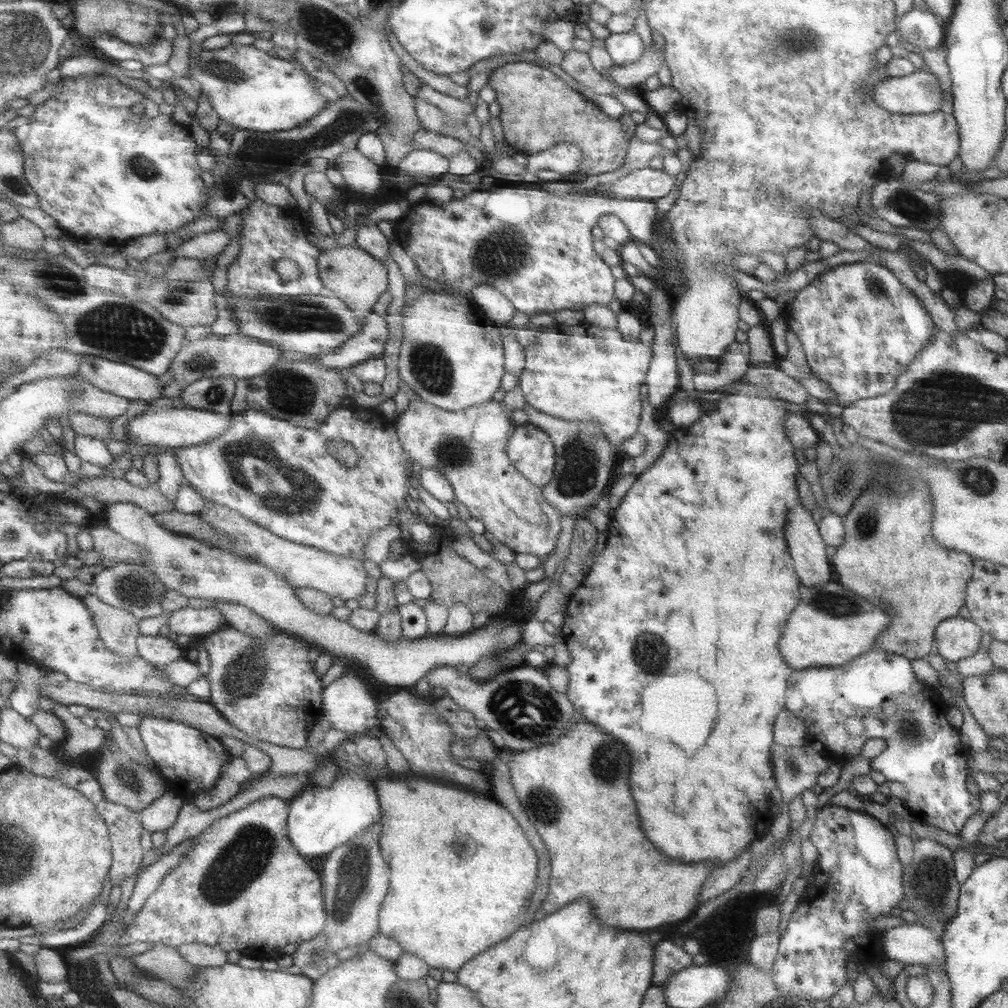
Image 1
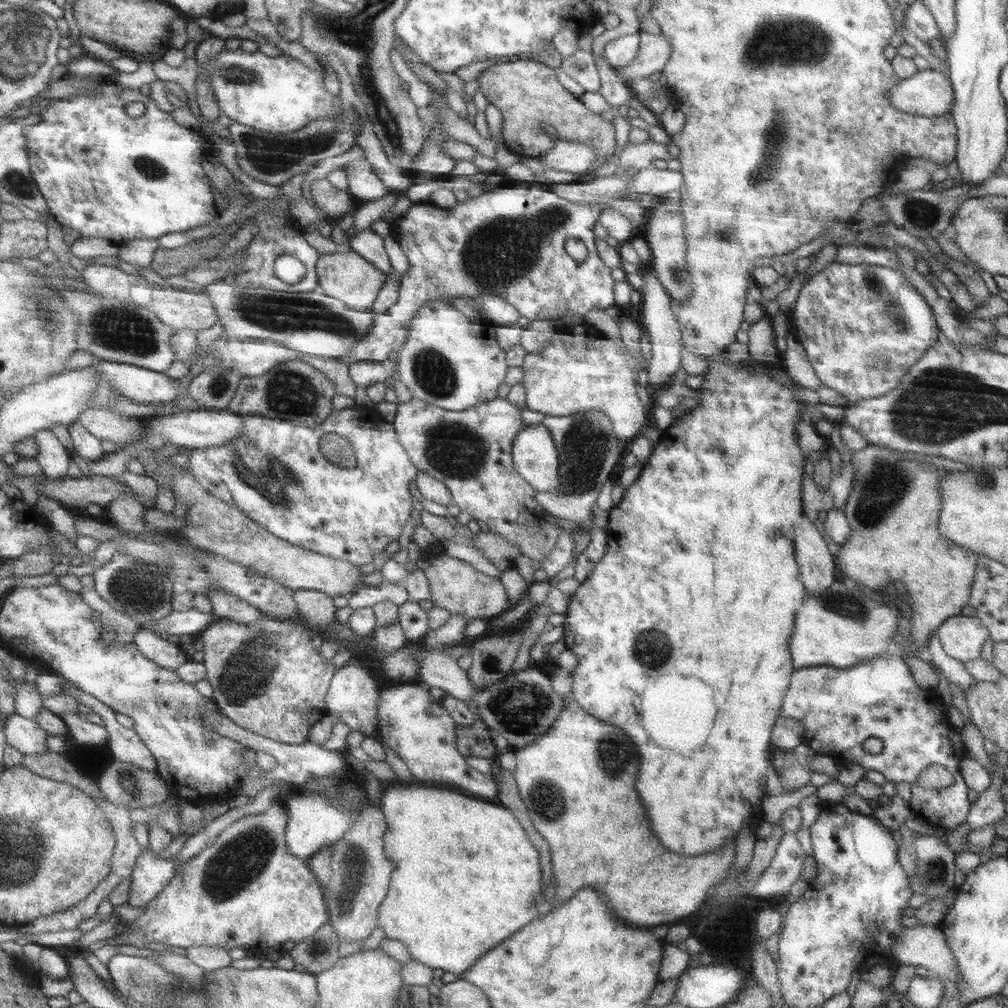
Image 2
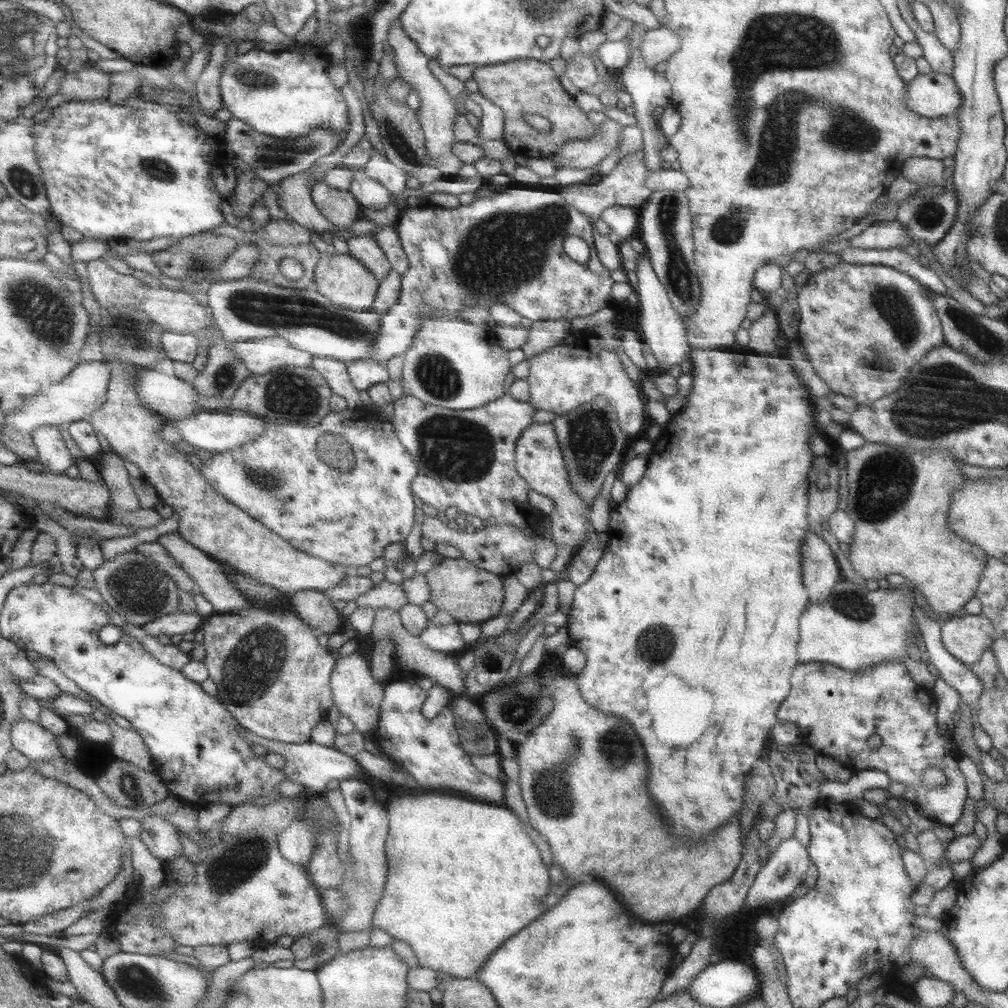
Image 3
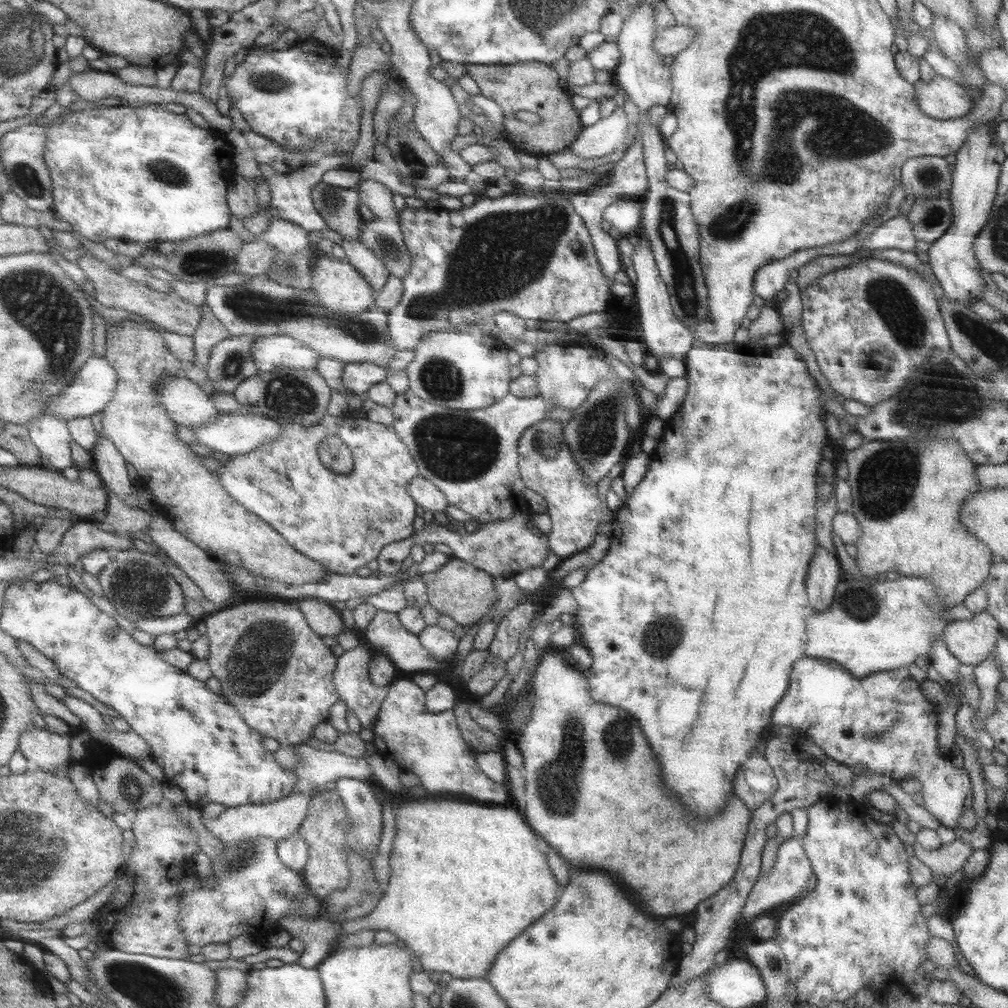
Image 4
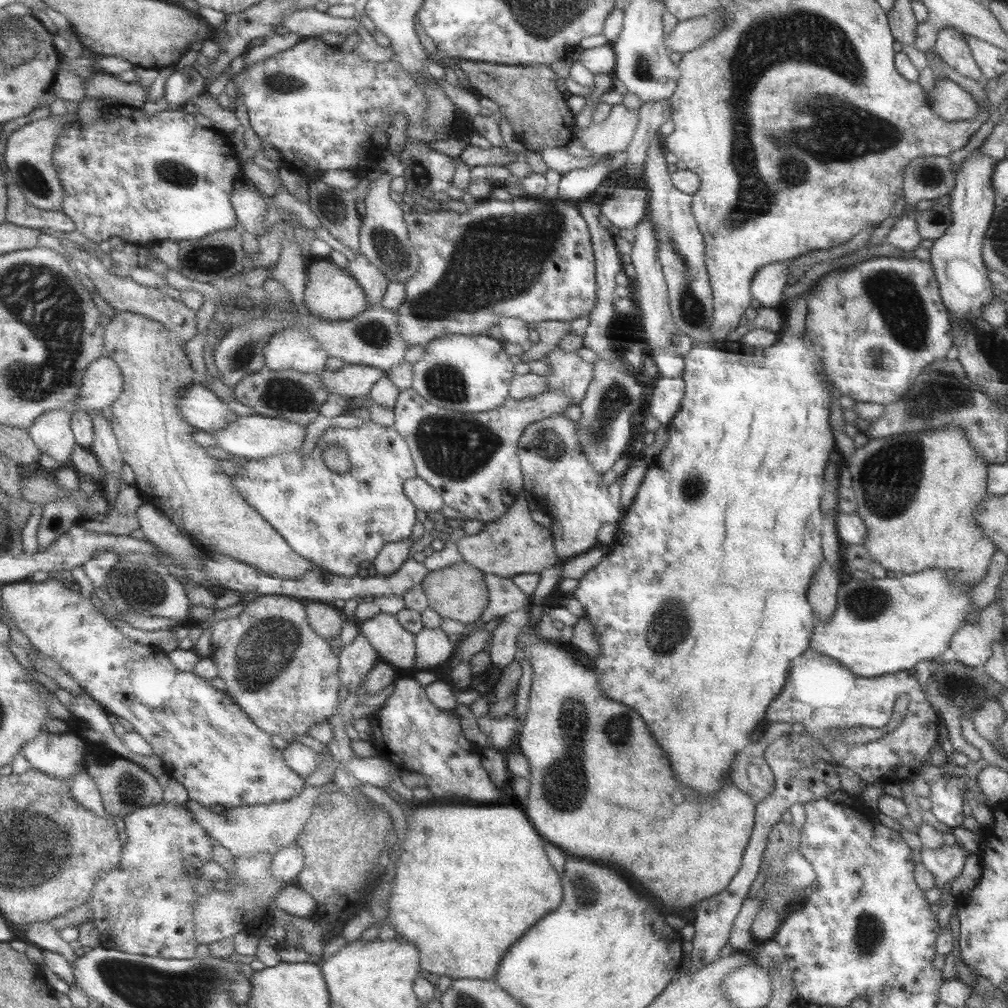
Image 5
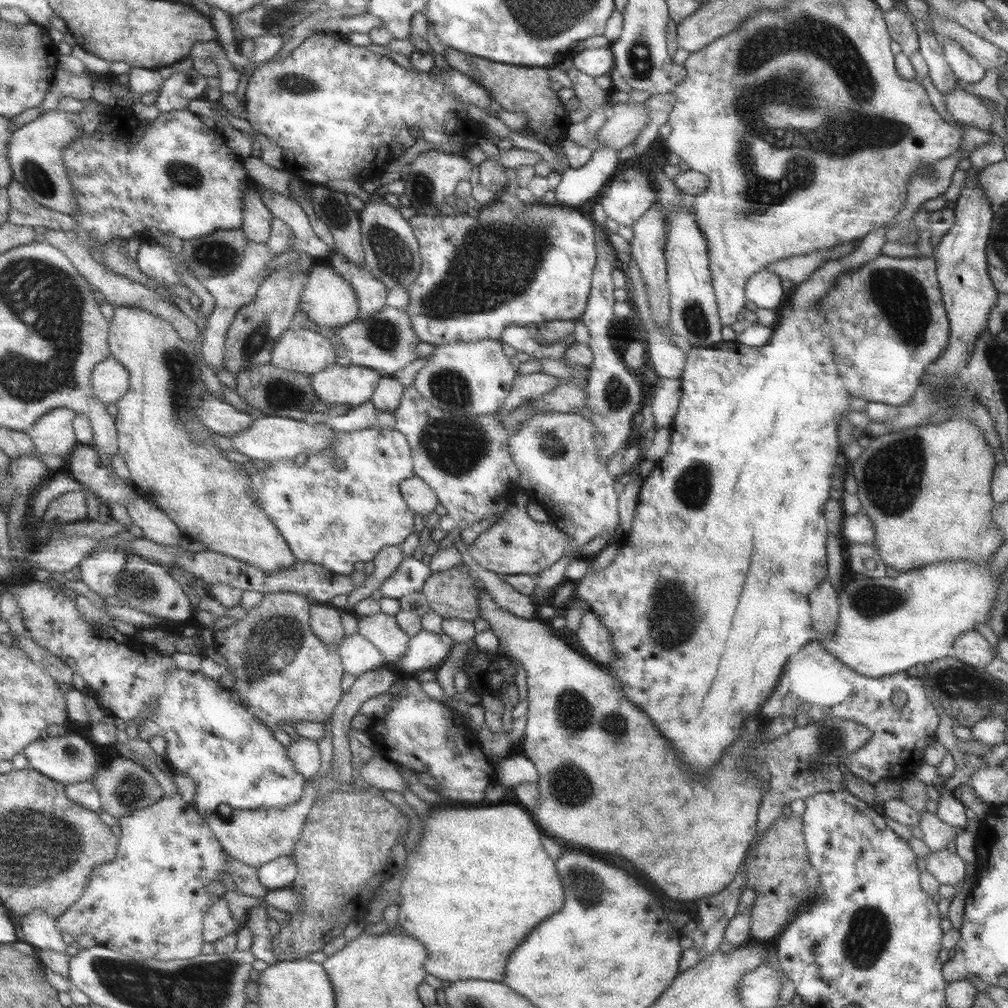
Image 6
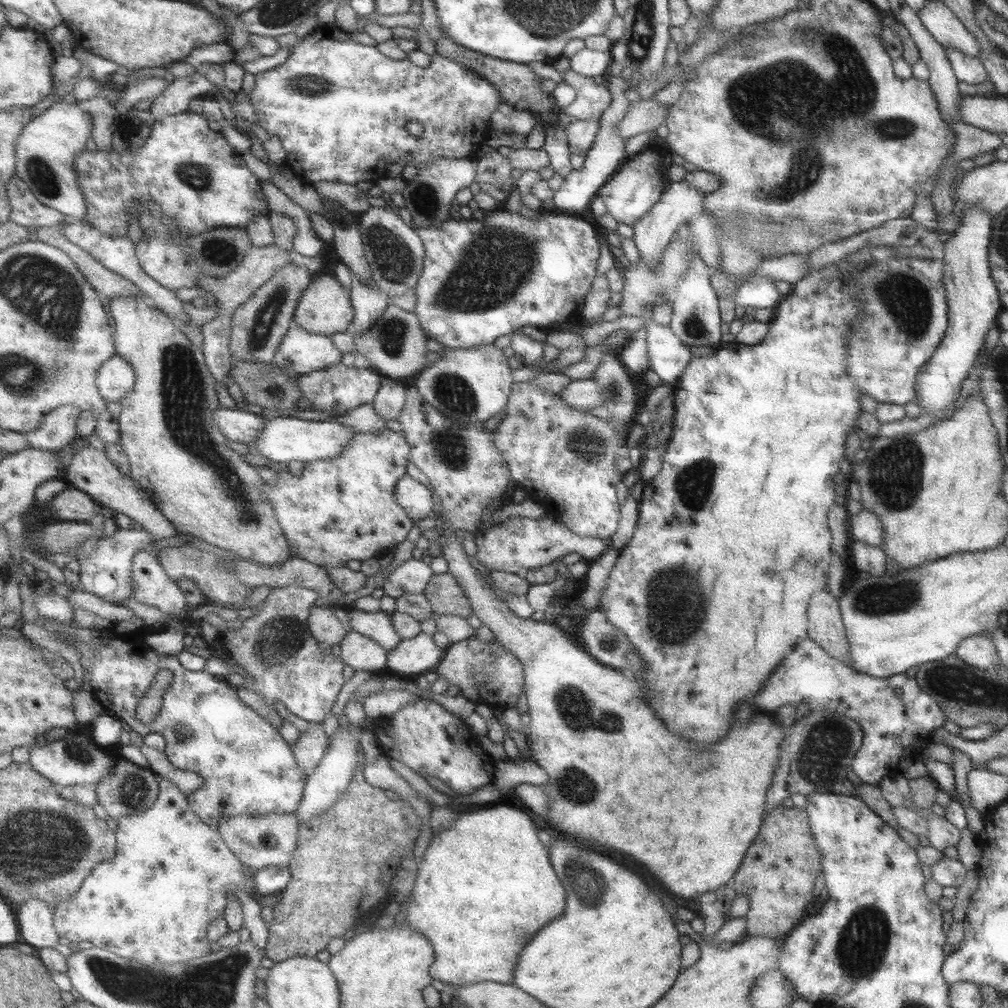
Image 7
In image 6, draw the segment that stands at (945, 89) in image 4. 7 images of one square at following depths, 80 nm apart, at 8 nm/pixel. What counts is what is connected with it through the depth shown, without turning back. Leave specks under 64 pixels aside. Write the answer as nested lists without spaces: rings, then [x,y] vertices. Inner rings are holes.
[[[962,85],[955,86],[951,94],[945,96],[945,107],[958,123],[989,130],[992,128],[992,111],[984,99],[964,91]]]

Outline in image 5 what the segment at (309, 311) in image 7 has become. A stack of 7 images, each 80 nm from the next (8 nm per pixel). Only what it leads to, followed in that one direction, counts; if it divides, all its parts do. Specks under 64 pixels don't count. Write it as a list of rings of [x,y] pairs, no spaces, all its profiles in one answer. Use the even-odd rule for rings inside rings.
[[[330,258],[316,262],[309,268],[309,283],[307,284],[306,306],[322,320],[350,320],[372,308],[370,296],[358,278],[350,273],[348,268],[339,268]]]

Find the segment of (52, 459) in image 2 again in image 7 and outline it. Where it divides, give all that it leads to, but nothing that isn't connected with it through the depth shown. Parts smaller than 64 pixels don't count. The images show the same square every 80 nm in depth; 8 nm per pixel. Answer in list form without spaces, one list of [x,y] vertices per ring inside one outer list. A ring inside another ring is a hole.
[[[76,405],[58,407],[38,430],[27,432],[32,447],[60,451],[81,436],[79,422],[84,410]]]

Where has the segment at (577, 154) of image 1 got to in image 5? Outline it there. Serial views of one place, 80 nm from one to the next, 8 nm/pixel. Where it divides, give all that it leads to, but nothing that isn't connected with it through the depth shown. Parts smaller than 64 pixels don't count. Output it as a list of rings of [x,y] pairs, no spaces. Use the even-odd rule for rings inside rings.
[[[617,104],[611,108],[609,117],[604,121],[583,129],[578,134],[578,140],[596,157],[614,155],[629,147],[638,125],[639,113]]]

